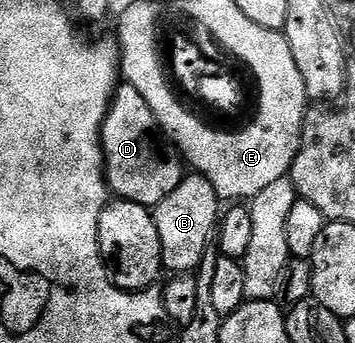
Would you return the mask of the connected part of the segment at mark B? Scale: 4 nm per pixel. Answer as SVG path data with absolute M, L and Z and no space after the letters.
M190 175L153 208L163 247L163 268L171 274L191 274L196 271L208 245L216 235L217 225L221 219L221 201L217 190L213 190L211 183L203 176Z

